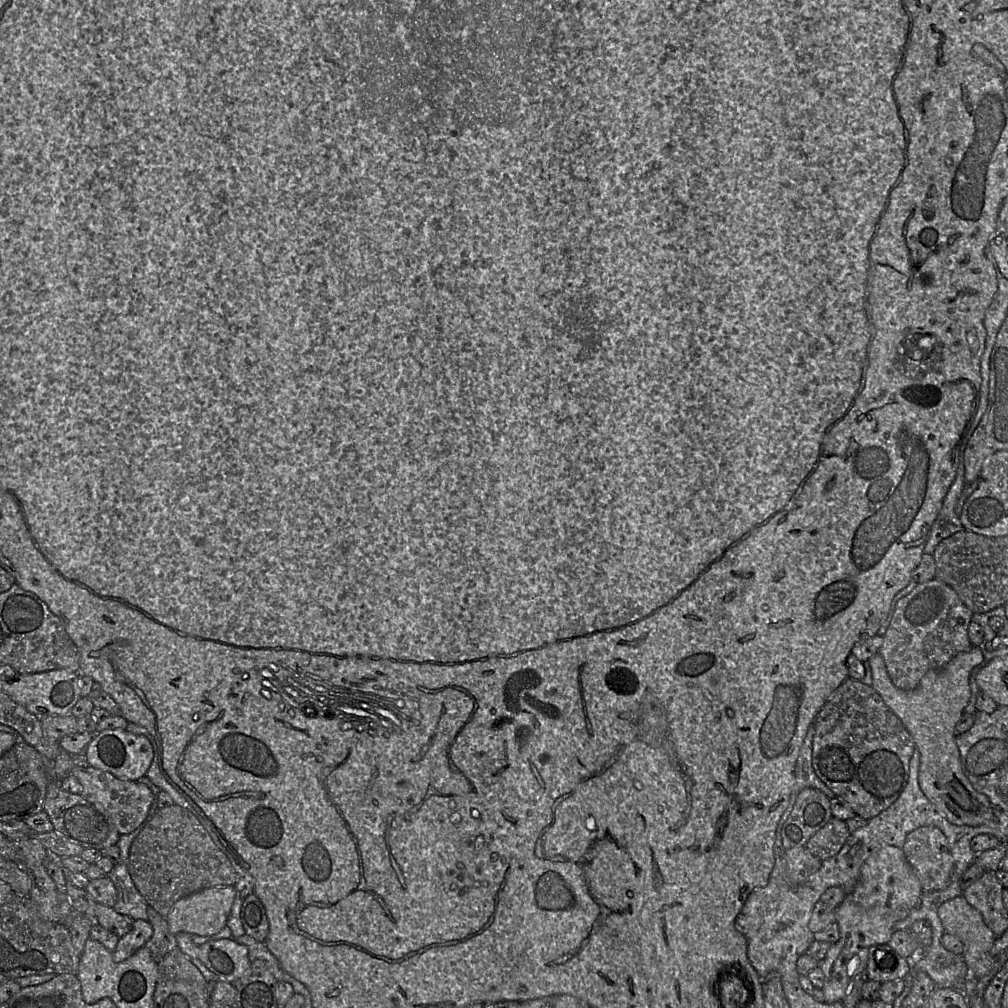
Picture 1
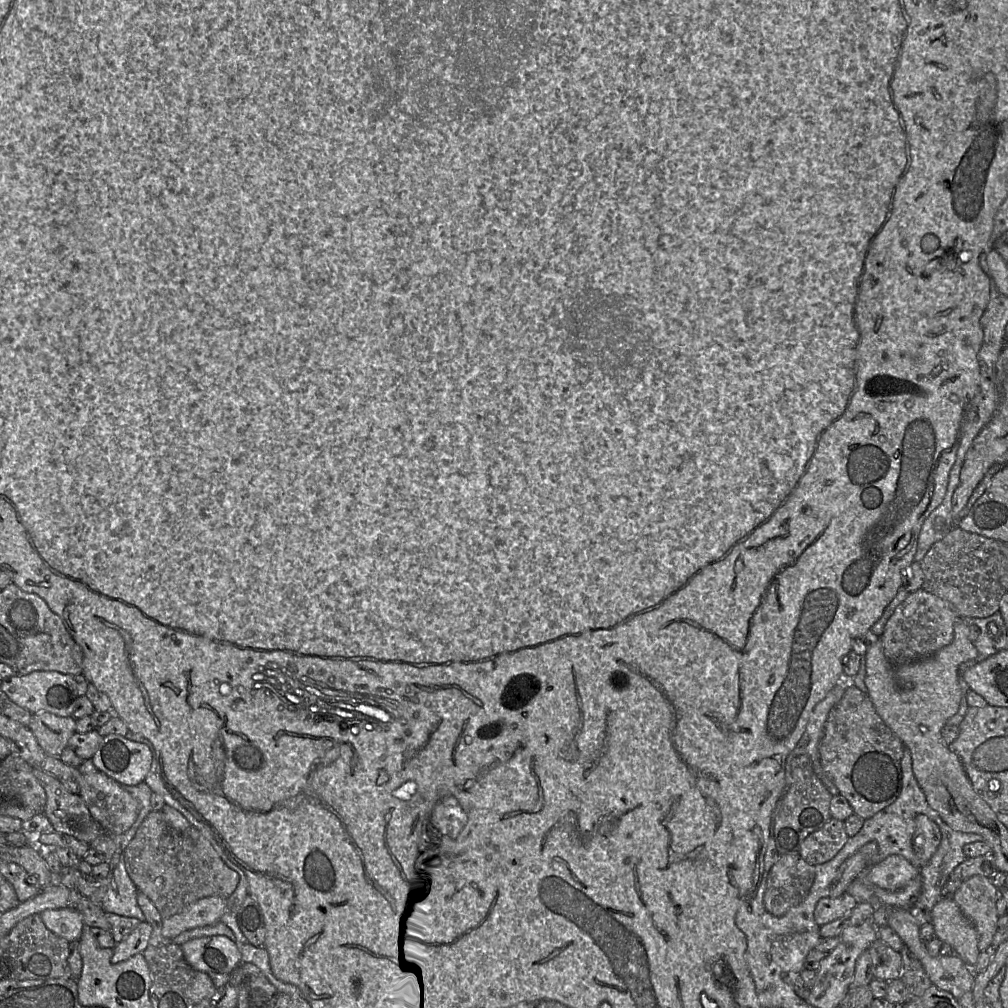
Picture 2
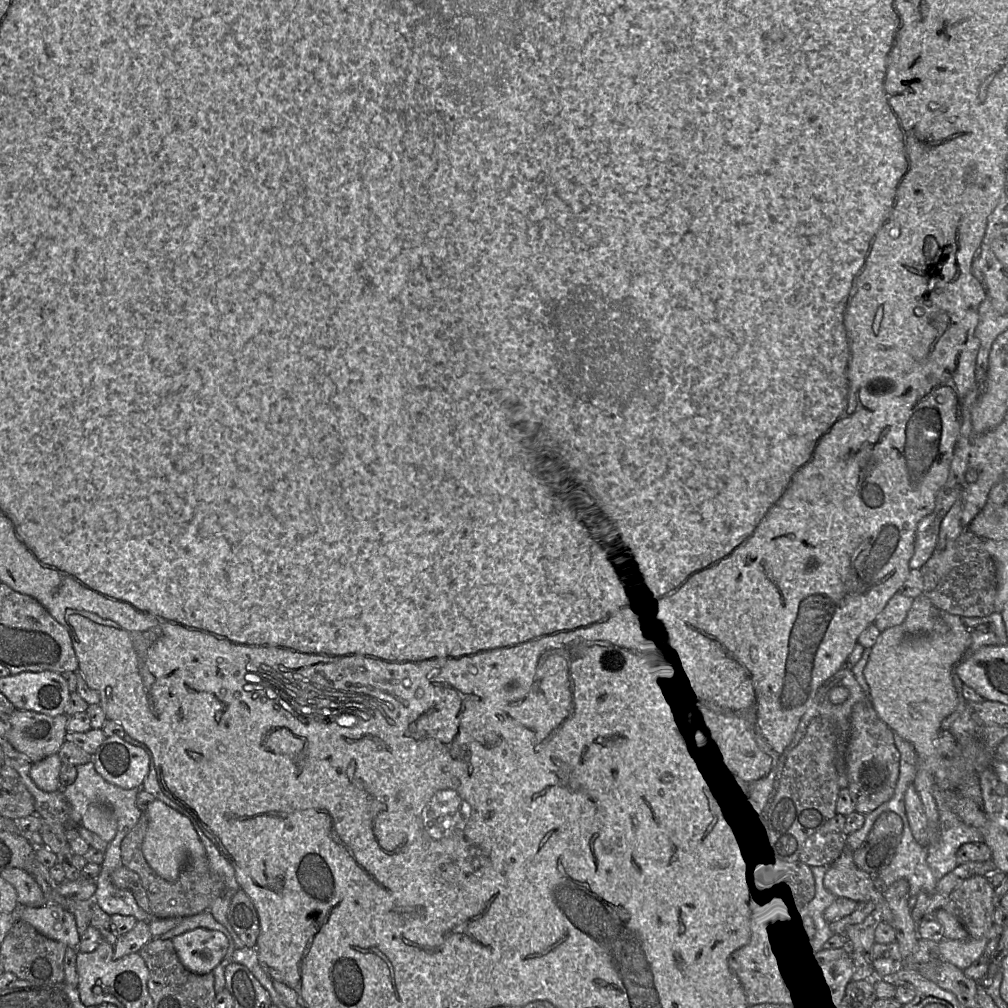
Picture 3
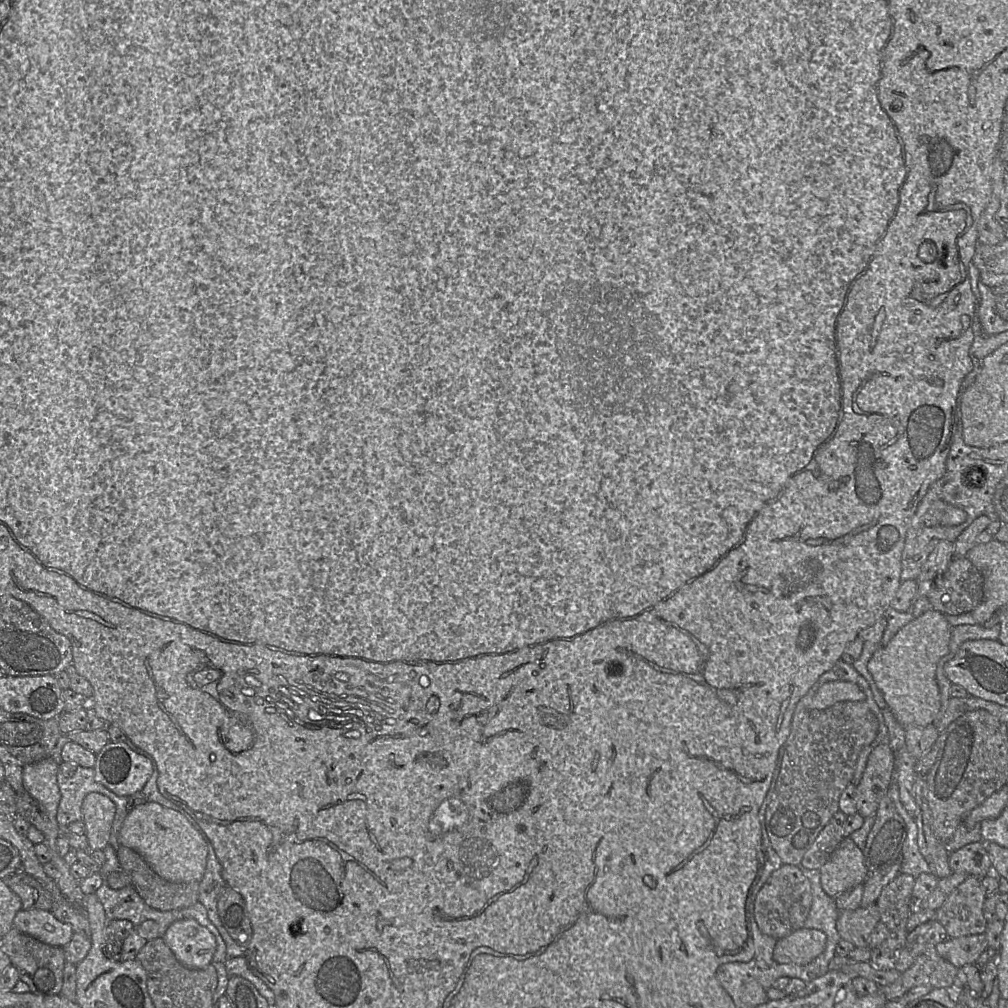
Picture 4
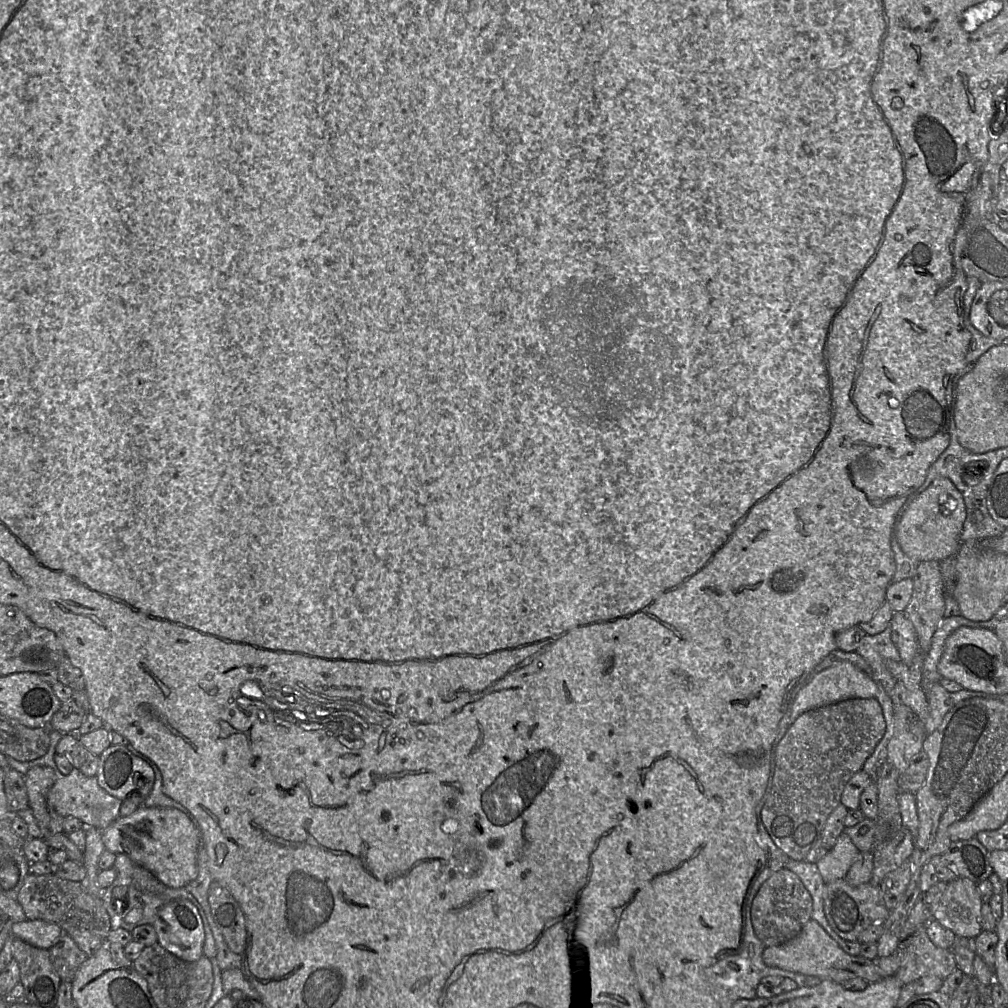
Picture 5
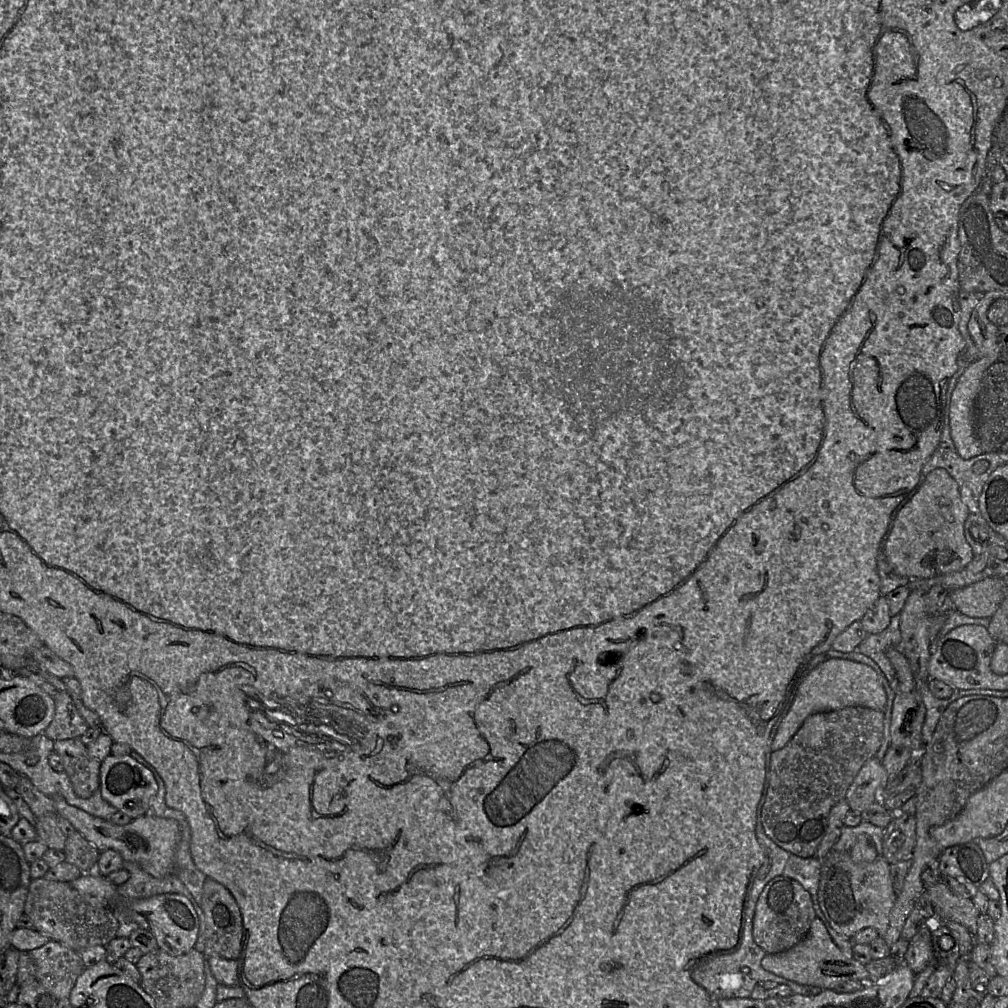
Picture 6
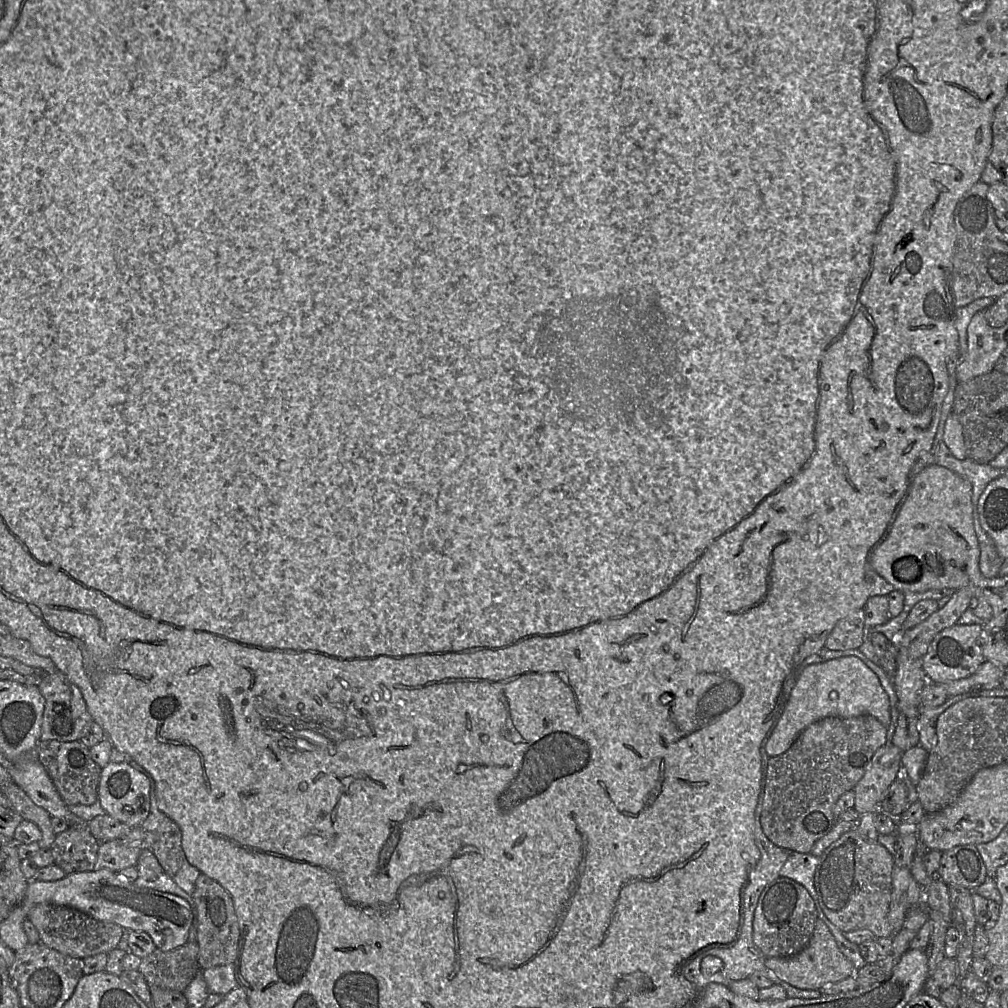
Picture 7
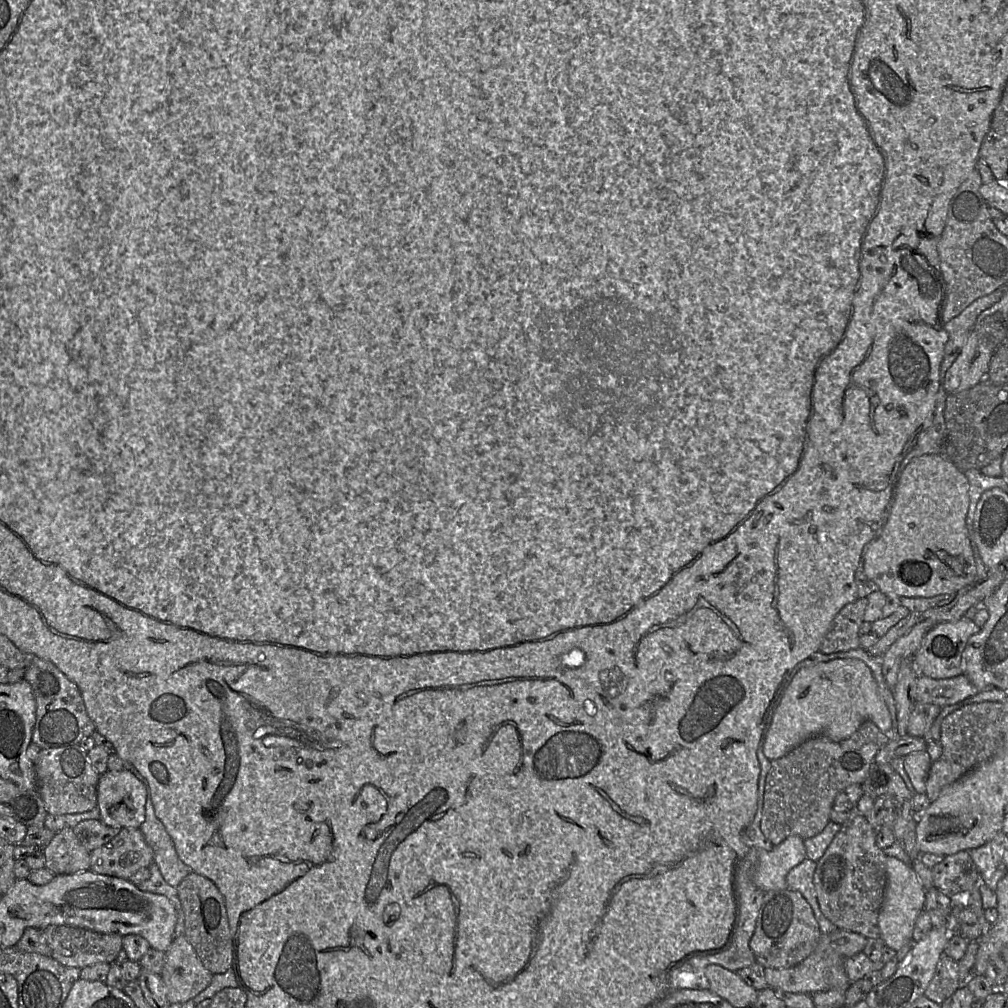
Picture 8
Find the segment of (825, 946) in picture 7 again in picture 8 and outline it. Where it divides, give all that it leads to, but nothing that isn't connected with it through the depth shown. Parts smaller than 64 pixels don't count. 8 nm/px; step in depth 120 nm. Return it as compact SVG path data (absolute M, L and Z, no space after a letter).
M812 952L799 964L785 969L765 968L765 979L769 987L791 993L812 995L828 991L825 981L824 959Z

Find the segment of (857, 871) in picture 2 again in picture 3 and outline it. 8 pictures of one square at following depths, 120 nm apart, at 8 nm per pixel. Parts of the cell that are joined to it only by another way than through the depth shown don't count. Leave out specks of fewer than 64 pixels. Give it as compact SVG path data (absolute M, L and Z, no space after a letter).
M891 811L882 813L863 843L853 851L855 865L876 878L890 864L902 831L903 821L899 815Z

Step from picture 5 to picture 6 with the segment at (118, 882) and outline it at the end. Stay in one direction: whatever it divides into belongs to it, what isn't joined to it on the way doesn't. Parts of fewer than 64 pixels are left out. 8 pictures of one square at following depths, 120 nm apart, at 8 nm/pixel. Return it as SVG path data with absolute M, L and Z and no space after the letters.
M124 861L123 869L129 872L130 877L125 883L117 886L117 898L112 907L113 915L119 922L117 937L129 938L132 932L139 928L129 916L129 905L133 901L159 894L180 894L186 897L193 907L197 904L193 895L175 875L155 878L129 861Z

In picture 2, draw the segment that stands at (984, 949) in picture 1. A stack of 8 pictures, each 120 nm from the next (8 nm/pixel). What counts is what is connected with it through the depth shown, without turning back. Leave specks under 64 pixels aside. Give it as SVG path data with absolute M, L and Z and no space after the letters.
M952 897L942 898L932 909L931 923L935 936L953 948L953 952L970 968L976 964L980 950L973 923L961 912Z

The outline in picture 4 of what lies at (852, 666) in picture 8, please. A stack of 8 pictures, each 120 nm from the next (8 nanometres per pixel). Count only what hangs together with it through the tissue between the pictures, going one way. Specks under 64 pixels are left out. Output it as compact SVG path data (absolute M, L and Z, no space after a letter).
M829 681L818 688L808 709L825 709L839 702L858 702L865 698L863 690L854 683Z

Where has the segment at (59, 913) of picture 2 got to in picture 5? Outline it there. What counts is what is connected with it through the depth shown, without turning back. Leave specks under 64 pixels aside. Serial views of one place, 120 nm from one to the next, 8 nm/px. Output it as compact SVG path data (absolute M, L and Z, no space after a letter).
M40 919L16 922L11 930L14 937L41 949L51 948L65 933L59 925Z

